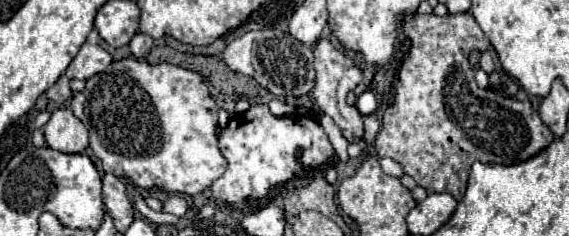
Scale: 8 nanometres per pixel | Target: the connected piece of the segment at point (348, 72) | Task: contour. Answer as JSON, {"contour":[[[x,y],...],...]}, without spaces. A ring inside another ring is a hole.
{"contour":[[[326,37],[318,39],[314,45],[314,69],[316,69],[316,85],[312,89],[312,99],[316,101],[318,109],[336,121],[336,125],[342,129],[342,133],[348,141],[360,141],[364,135],[364,127],[362,127],[364,117],[360,115],[360,111],[356,107],[350,107],[346,103],[346,95],[350,89],[354,89],[362,81],[362,77],[364,77],[362,69],[356,65],[354,59],[350,59],[342,51],[338,51],[332,45],[332,41]]]}

